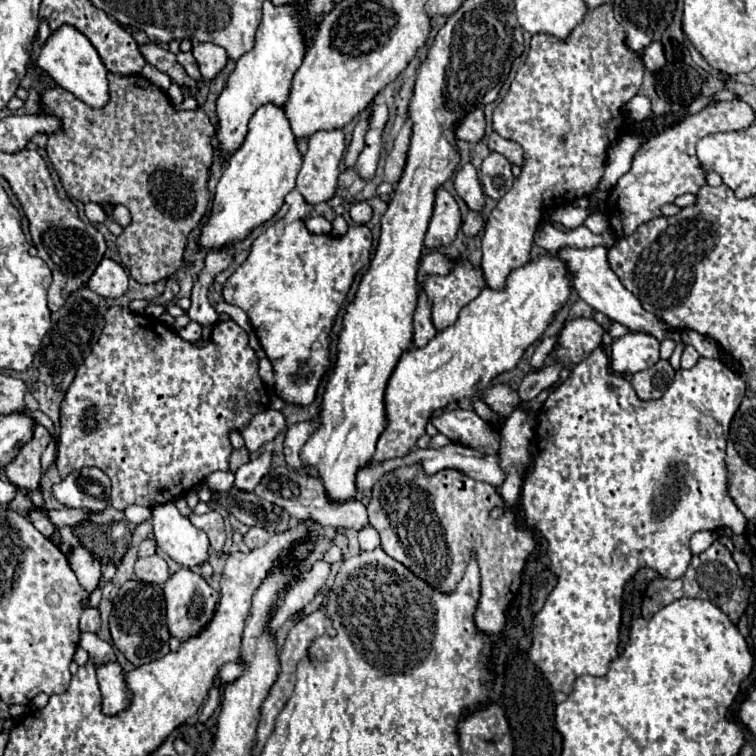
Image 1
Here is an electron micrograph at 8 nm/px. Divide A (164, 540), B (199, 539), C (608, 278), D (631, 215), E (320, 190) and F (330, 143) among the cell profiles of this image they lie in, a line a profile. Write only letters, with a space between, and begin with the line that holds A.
A B
C
D
E F

